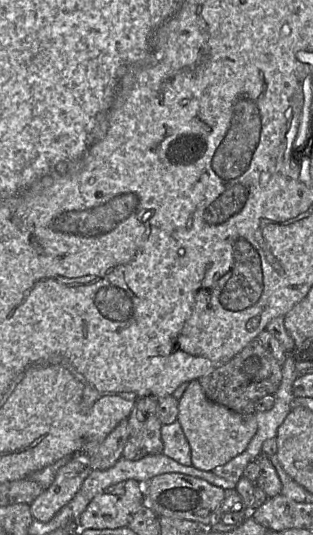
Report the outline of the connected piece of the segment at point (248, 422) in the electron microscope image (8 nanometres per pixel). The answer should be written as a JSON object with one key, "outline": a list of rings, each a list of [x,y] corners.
{"outline":[[[198,380],[189,382],[178,400],[177,419],[190,445],[192,466],[203,471],[214,471],[244,452],[258,428],[254,413],[240,414],[210,401]]]}

